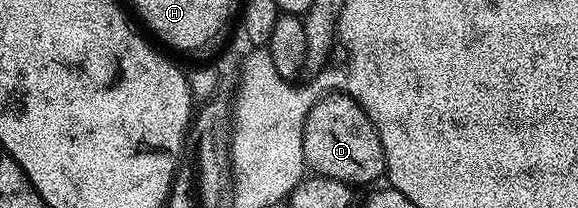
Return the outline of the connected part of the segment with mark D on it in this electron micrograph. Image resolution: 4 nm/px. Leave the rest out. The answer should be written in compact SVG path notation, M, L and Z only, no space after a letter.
M344 90L333 92L330 96L322 95L311 106L303 126L303 158L306 169L310 173L335 178L350 186L358 186L357 184L369 186L380 181L377 180L380 176L382 179L386 175L383 142L379 142L379 134L375 130L371 118L367 118L367 114L359 106L359 102L352 100L349 93Z

